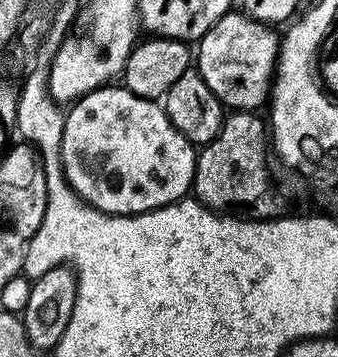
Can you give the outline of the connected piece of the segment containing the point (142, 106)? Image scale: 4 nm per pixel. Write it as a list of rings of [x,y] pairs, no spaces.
[[[104,87],[86,93],[66,110],[63,119],[63,173],[82,201],[103,213],[149,213],[192,192],[195,183],[196,146],[173,127],[162,104],[141,99],[122,87]]]

